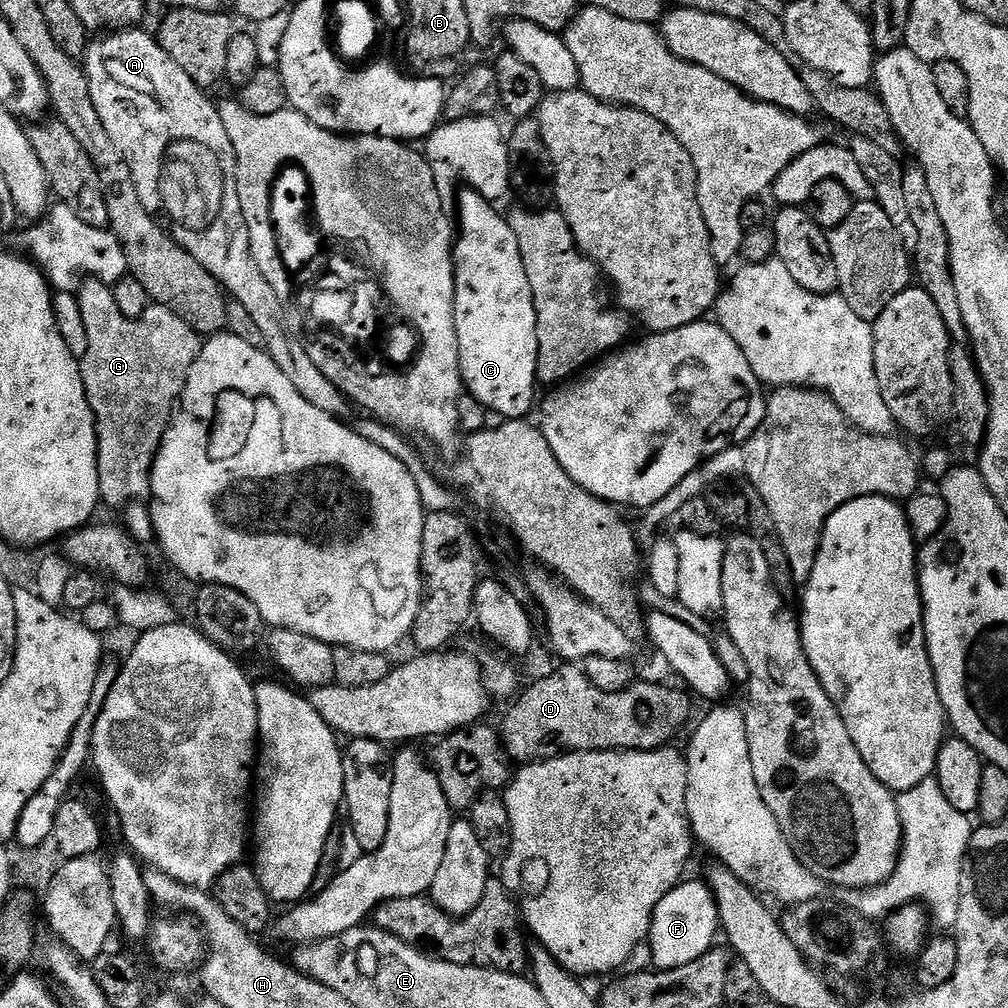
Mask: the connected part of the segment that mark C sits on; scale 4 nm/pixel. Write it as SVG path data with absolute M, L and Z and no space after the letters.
M471 190L459 193L458 205L460 204L460 224L458 220L458 235L454 240L454 251L452 253L452 267L456 270L456 301L454 302L454 322L458 334L458 354L460 355L460 379L466 392L477 399L484 408L498 410L504 414L507 420L522 420L529 414L528 411L537 403L536 388L536 363L538 362L538 334L536 333L536 311L534 310L534 298L530 294L530 278L526 278L526 266L522 266L522 254L518 250L518 238L510 227L507 219L502 215L495 203L487 200Z

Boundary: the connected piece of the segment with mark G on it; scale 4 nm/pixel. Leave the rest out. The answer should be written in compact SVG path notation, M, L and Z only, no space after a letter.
M85 279L78 289L78 295L80 305L82 306L82 318L86 322L86 354L80 360L80 377L84 383L86 398L90 402L90 410L94 414L94 422L96 423L96 453L98 454L100 499L105 505L109 504L112 508L123 510L130 504L147 501L153 495L156 455L158 454L158 450L164 446L164 435L170 430L172 414L179 405L180 395L188 385L190 370L196 366L196 359L200 351L202 351L202 337L189 324L182 322L182 318L178 318L178 314L166 310L161 304L152 304L136 320L124 317L118 310L112 288L101 282L101 280Z

